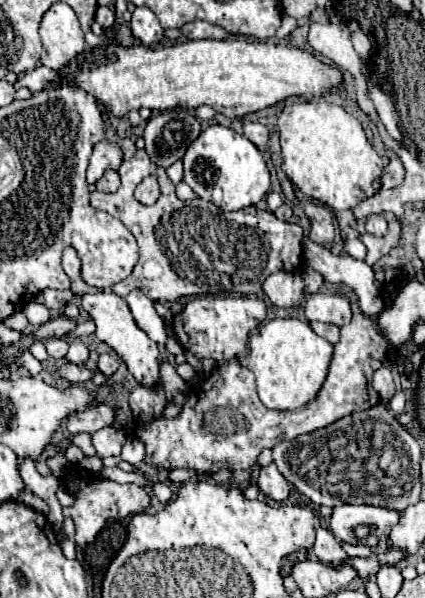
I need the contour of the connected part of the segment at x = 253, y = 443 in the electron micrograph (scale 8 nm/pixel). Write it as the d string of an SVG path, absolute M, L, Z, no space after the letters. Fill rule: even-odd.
M355 314L351 322L341 328L341 340L335 344L335 352L329 364L327 378L319 394L297 410L269 410L255 392L253 372L239 362L231 360L221 364L205 382L205 390L191 392L183 404L183 412L167 420L155 418L147 424L137 424L135 434L145 444L145 462L151 466L175 470L193 468L201 474L217 470L247 470L253 468L263 448L273 448L281 440L293 440L299 434L325 428L351 412L361 412L373 406L377 394L371 388L373 370L369 366L371 356L385 356L387 340L373 326L373 320L365 314ZM373 398L373 402L371 402Z

